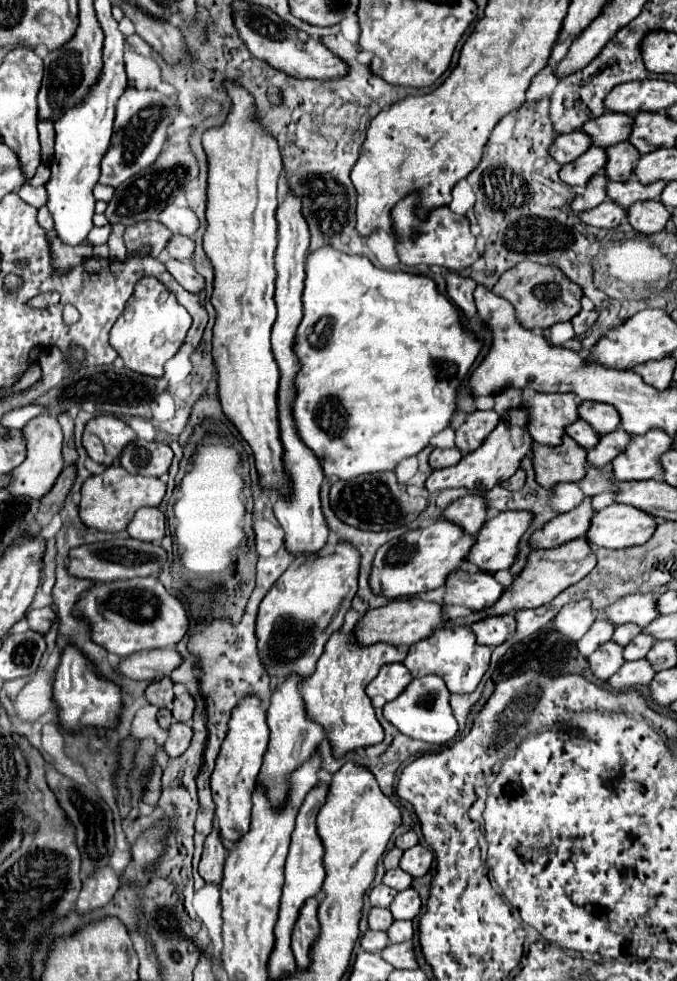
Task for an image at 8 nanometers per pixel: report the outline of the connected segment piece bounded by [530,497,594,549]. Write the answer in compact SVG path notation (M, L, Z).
M586 497L574 511L562 513L548 521L540 531L534 531L530 543L534 549L552 549L586 533L590 519L594 517L592 497Z

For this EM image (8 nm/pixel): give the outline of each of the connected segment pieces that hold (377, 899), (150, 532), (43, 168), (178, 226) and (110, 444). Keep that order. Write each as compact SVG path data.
M376 885L370 889L370 903L372 907L388 907L394 899L396 891L392 887L386 887L386 885Z
M144 507L140 509L134 519L128 525L128 533L130 537L138 539L138 541L162 541L164 537L164 513L156 507Z
M40 165L38 169L36 169L36 175L30 179L30 185L46 185L48 183L48 179L50 179L50 169L48 169L48 165Z
M168 205L160 215L158 221L162 225L166 225L172 233L178 235L194 235L194 231L198 229L198 219L194 215L194 211L186 209L186 207L176 207L176 205Z
M98 415L86 425L82 445L86 447L90 459L108 467L134 439L134 429L128 427L122 419L114 415Z

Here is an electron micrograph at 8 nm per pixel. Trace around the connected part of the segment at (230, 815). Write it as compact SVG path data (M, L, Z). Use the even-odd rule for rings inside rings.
M248 695L234 707L234 715L230 715L228 735L222 743L222 749L216 759L216 767L212 773L212 799L216 803L216 819L218 829L224 843L234 845L250 827L250 795L256 785L258 771L262 767L262 757L266 753L270 739L270 729L266 725L266 711L262 709L262 701L256 695Z

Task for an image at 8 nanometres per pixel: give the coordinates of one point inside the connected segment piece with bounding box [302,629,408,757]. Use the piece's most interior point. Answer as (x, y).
(334, 694)

